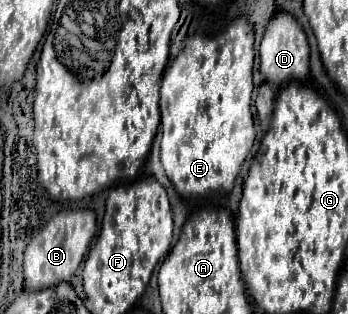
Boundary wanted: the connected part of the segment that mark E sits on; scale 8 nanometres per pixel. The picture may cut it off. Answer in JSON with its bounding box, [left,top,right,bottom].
[160,18,254,200]

